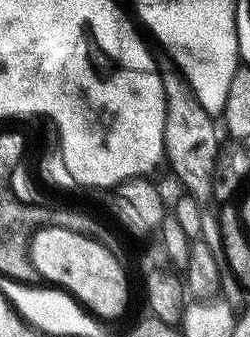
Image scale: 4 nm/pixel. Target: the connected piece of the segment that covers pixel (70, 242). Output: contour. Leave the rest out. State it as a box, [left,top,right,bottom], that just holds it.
[28,227,124,321]

